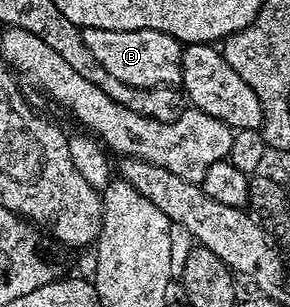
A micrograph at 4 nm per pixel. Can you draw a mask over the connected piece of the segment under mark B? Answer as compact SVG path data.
M88 28L82 30L82 42L102 63L104 72L116 76L129 86L156 88L177 87L182 80L183 43L177 42L171 34L155 30L117 30L116 28Z

